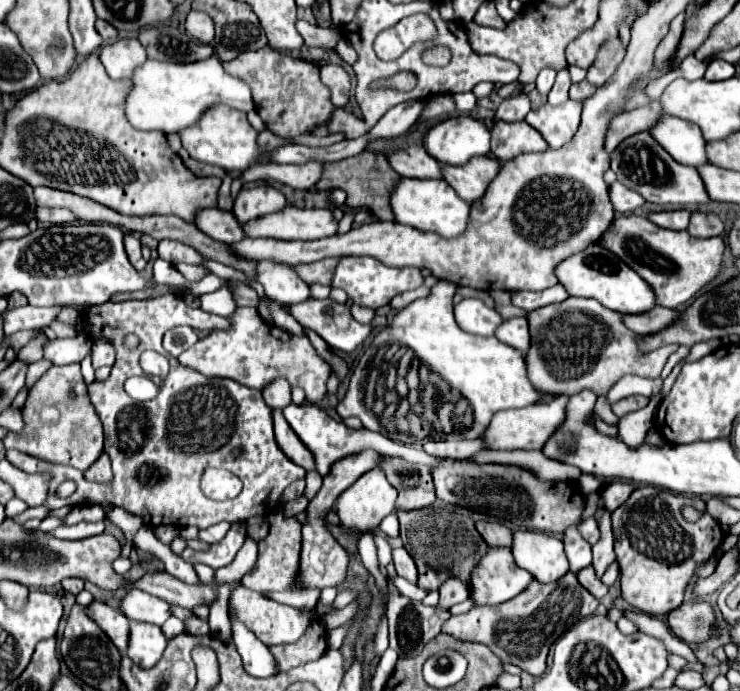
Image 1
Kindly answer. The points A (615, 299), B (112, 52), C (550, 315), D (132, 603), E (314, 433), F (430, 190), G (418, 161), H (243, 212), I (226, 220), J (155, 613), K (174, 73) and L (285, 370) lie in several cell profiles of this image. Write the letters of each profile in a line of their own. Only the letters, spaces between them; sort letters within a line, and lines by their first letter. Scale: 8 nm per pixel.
A
B
C
D J
E
F
G
H
I
K
L

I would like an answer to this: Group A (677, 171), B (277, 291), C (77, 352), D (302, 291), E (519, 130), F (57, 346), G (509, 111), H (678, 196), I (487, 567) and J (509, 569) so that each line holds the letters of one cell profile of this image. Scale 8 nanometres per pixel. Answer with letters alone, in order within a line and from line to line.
A H
B D
C F
E
G
I J

